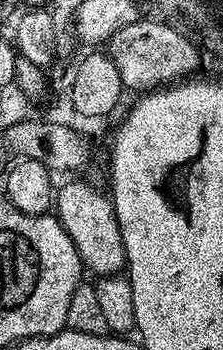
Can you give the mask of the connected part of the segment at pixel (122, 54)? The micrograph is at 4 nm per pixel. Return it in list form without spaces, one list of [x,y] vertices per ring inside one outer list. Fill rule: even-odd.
[[[139,17],[131,25],[119,29],[107,44],[107,53],[119,69],[119,77],[130,92],[144,93],[155,91],[159,87],[184,80],[192,76],[193,71],[203,59],[196,45],[160,18],[145,19]]]

